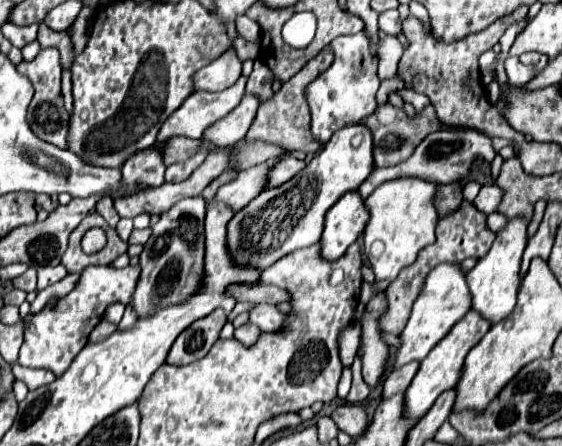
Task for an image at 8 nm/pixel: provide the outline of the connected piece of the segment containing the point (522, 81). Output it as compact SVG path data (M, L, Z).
M507 57L505 73L507 73L511 85L527 85L527 81L533 75L533 67L525 67L517 57Z

